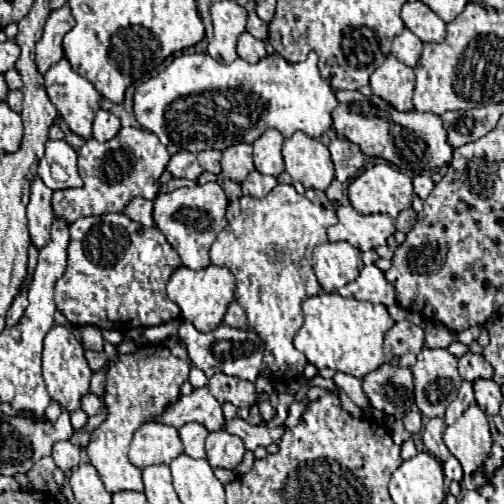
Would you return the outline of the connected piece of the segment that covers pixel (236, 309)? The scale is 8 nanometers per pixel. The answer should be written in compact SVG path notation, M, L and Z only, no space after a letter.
M232 302L232 304L228 306L228 312L226 312L226 316L224 316L222 322L224 322L226 326L230 326L230 328L238 328L238 330L246 330L246 328L248 328L246 312L238 306L238 302Z

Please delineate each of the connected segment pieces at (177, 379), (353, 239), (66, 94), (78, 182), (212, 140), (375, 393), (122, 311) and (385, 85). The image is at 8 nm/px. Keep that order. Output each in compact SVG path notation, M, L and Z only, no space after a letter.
M106 344L102 352L94 352L84 347L84 356L92 372L106 368L106 392L102 396L108 410L106 420L94 430L90 444L86 448L90 464L102 476L102 482L110 494L122 490L144 490L142 470L128 460L128 446L132 434L152 418L160 416L172 402L180 396L180 386L188 380L190 364L172 356L168 346L150 344L148 348L138 348L134 354L118 354L116 346Z
M338 206L338 222L328 228L328 240L346 240L358 250L374 250L386 244L388 236L396 232L394 218L390 214L358 214L352 206Z
M60 60L58 64L54 64L44 74L44 80L46 80L44 88L48 92L50 102L56 106L58 114L64 118L64 122L70 126L70 130L84 140L92 138L92 120L94 120L94 116L100 108L100 102L102 102L102 96L96 92L96 88L88 80L84 80L80 74L74 74L70 62L66 62L66 60Z
M66 140L46 142L46 154L40 160L38 176L50 190L82 186L82 178L76 168L76 152Z
M178 54L162 74L150 78L136 88L134 114L142 128L154 132L162 144L176 144L180 150L202 152L202 150L226 150L238 142L252 144L266 130L276 128L284 138L302 130L310 138L320 138L332 126L332 110L338 106L334 88L318 74L318 56L308 54L300 64L286 62L280 54L270 54L258 64L248 64L236 58L232 64L216 62L210 54Z
M382 364L362 378L362 390L368 402L388 414L392 420L402 418L414 402L414 384L410 368Z
M102 214L84 216L70 224L68 266L64 276L56 282L54 302L56 308L72 326L98 326L118 330L126 334L130 328L148 328L180 318L180 306L166 296L166 282L176 268L182 266L178 252L168 244L164 234L156 226L142 226L130 220L126 214Z
M392 54L386 62L370 76L370 86L376 96L392 104L398 112L414 110L412 90L414 90L414 70L402 64Z

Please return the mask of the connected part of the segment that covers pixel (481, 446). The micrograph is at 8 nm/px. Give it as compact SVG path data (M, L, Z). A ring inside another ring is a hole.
M470 404L458 422L446 428L444 444L462 464L466 478L484 468L484 462L490 456L492 436L488 418L478 404Z

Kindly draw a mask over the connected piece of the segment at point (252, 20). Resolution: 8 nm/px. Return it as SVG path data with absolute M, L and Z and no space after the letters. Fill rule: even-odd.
M248 12L248 26L246 26L246 30L258 40L266 40L268 38L268 24L262 22L256 12Z

